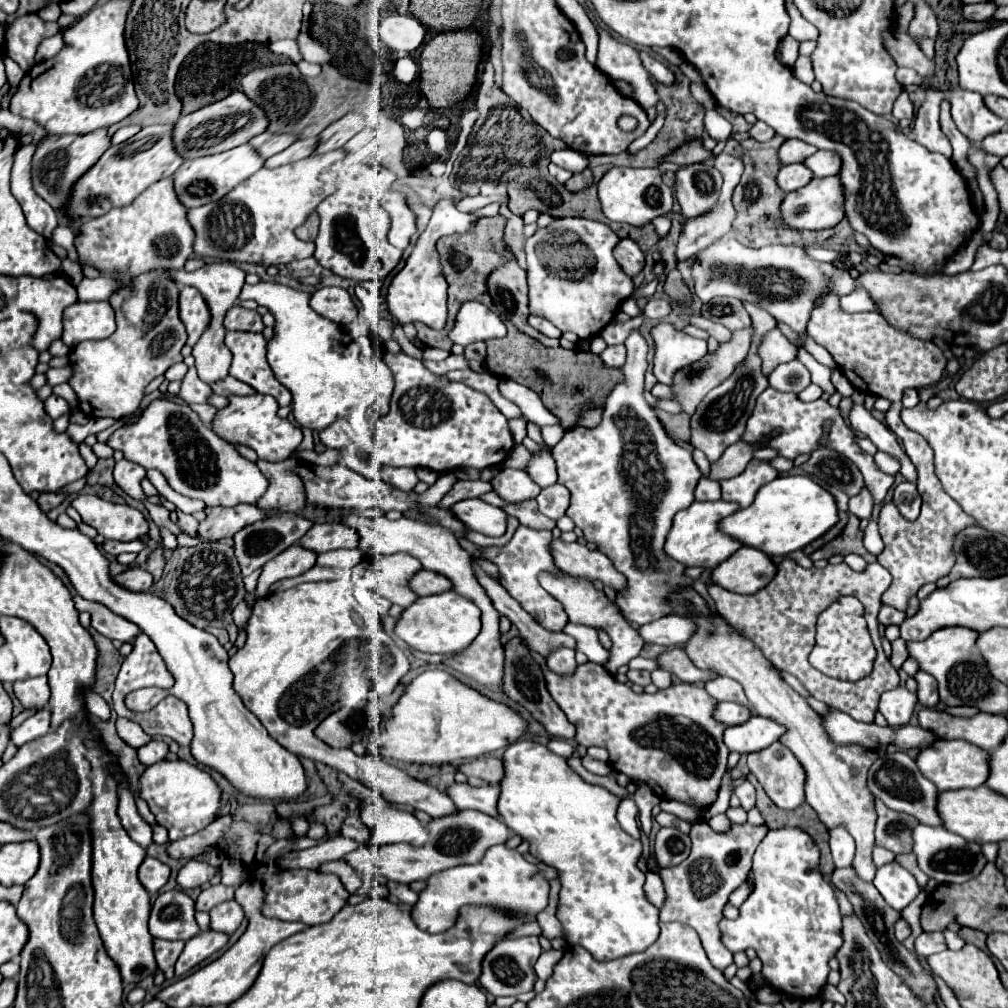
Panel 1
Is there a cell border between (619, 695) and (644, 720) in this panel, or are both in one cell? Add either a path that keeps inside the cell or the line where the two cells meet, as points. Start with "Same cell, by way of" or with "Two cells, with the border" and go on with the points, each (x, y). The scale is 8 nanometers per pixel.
Same cell, by way of (638, 702)

